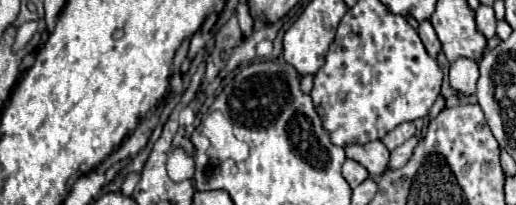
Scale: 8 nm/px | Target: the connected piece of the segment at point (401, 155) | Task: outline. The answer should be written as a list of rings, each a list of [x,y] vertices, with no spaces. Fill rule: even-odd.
[[[412,137],[410,141],[406,141],[404,145],[396,147],[394,151],[390,151],[390,161],[388,161],[388,169],[400,169],[402,165],[406,165],[406,161],[410,159],[410,153],[414,151],[414,145],[418,143],[416,137]]]

